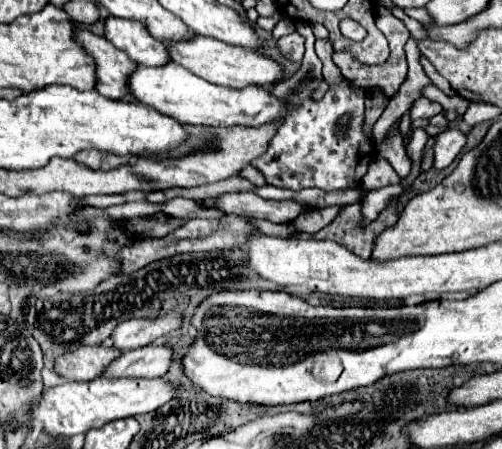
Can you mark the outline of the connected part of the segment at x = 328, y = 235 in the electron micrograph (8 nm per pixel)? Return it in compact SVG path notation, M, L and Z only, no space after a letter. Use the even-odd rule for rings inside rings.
M391 199L389 205L379 213L375 221L369 225L363 225L363 213L361 213L363 203L353 203L353 205L343 205L339 215L321 231L311 233L313 239L331 239L343 247L347 247L351 253L355 253L361 259L371 257L371 245L373 237L381 233L381 229L395 225L397 221L397 199Z

